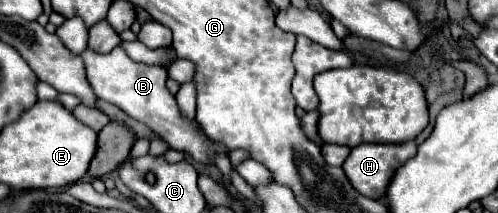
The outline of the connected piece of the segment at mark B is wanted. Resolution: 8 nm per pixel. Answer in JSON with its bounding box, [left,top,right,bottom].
[80,46,228,164]

